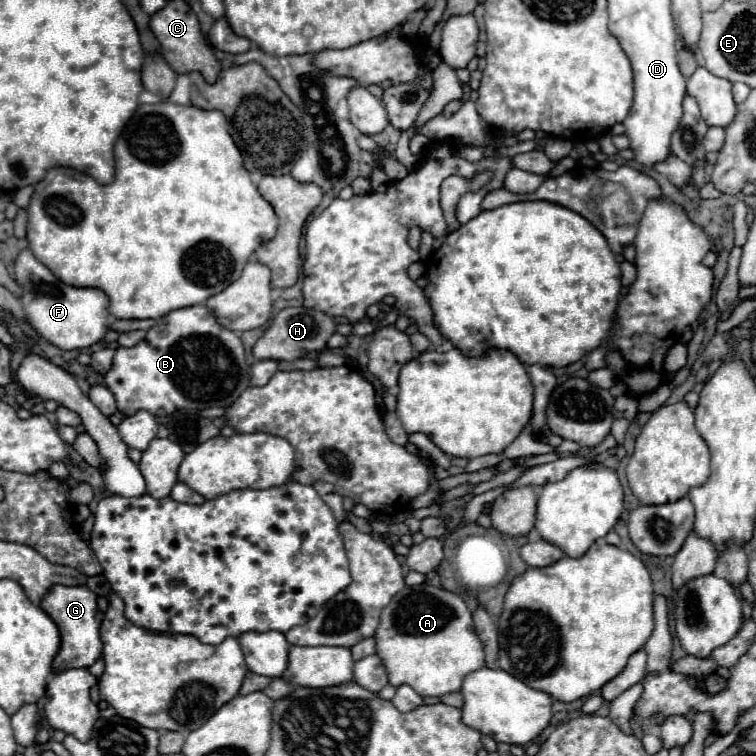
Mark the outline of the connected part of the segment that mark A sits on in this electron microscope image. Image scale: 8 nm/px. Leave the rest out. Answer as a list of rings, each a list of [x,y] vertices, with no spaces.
[[[428,583],[416,587],[404,587],[400,593],[394,595],[390,605],[382,609],[378,629],[374,633],[376,639],[376,655],[382,659],[382,665],[388,673],[388,683],[392,687],[410,685],[418,695],[444,695],[452,691],[460,691],[462,679],[484,667],[484,651],[482,643],[478,641],[472,625],[472,613],[468,611],[466,603],[460,595],[444,591],[440,587],[432,587]]]

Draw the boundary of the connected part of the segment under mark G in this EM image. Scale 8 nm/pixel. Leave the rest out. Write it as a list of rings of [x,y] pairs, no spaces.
[[[54,585],[40,601],[40,607],[54,619],[54,623],[60,629],[62,645],[58,655],[54,657],[54,671],[72,669],[72,667],[90,667],[102,653],[102,641],[100,641],[100,619],[102,613],[98,611],[98,597],[88,587],[66,587],[66,585]]]

